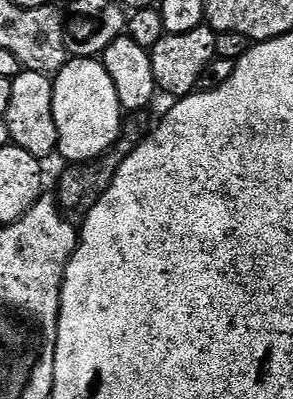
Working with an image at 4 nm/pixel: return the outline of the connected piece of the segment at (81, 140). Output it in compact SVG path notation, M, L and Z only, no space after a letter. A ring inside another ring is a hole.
M89 57L68 60L67 66L54 74L53 84L53 119L57 123L59 136L58 156L63 156L64 162L78 163L94 161L109 152L123 130L125 110L117 99L117 87L113 87L113 79L109 79L109 71L105 71L102 60Z

